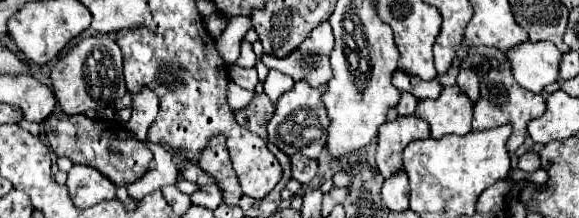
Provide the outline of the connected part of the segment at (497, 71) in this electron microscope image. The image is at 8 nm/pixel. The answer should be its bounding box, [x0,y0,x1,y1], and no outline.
[472,60,546,152]

